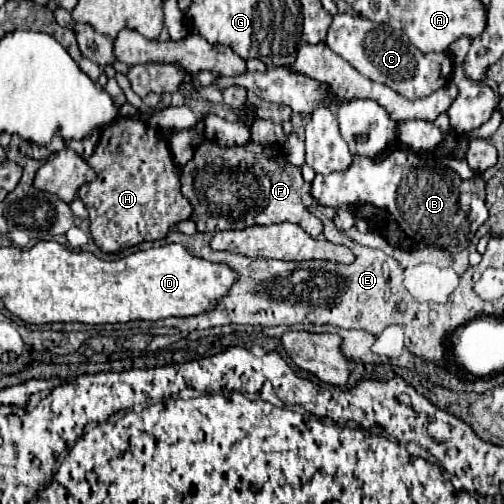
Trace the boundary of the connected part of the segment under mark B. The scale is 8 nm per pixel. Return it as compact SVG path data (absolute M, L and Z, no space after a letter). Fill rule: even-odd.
M394 150L388 156L378 160L354 156L350 168L344 172L332 172L328 176L316 174L316 178L312 180L310 194L318 204L332 206L332 208L338 208L342 204L366 204L366 202L380 206L392 214L392 218L398 222L398 226L404 230L406 236L410 236L416 242L424 242L426 246L448 250L450 254L466 250L476 230L488 218L488 208L484 204L484 198L486 198L484 180L480 176L472 180L462 180L454 170L444 168L438 162L428 162L428 158L410 150Z

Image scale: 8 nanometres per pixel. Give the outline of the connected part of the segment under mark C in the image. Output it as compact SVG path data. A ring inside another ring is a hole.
M336 14L332 20L332 26L328 30L326 46L342 56L350 66L354 66L360 74L374 82L382 82L388 88L396 90L404 98L426 98L434 90L440 90L446 86L450 74L452 74L452 60L448 54L426 54L420 52L408 38L402 34L402 30L394 30L388 24L376 24L368 18L354 16L354 14Z

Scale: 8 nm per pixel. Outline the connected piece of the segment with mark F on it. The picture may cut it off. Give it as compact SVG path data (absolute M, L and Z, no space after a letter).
M202 142L190 162L180 172L182 194L192 204L190 220L200 232L218 230L242 230L254 224L300 224L306 234L318 238L322 234L322 222L308 212L302 196L310 192L310 184L304 182L300 168L292 166L282 150L282 156L274 154L266 146L250 142L246 146L222 148L216 142Z

